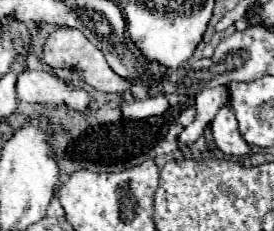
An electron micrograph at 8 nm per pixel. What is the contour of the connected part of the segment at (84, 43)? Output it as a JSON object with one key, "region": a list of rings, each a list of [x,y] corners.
{"region":[[[56,28],[56,30],[52,30],[48,34],[48,38],[44,42],[44,48],[42,48],[42,62],[46,66],[54,68],[54,70],[58,70],[58,68],[68,68],[68,70],[74,68],[88,86],[92,86],[94,90],[100,90],[100,92],[126,94],[132,88],[128,82],[124,82],[124,78],[120,78],[118,74],[114,74],[108,68],[102,52],[96,46],[92,46],[92,42],[80,30],[74,28]]]}

